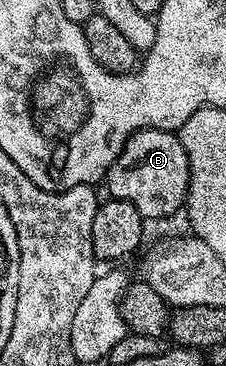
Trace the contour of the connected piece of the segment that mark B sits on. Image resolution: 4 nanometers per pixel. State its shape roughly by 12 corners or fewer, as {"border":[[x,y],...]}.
{"border":[[136,132],[105,174],[146,222],[189,193],[177,132]]}

